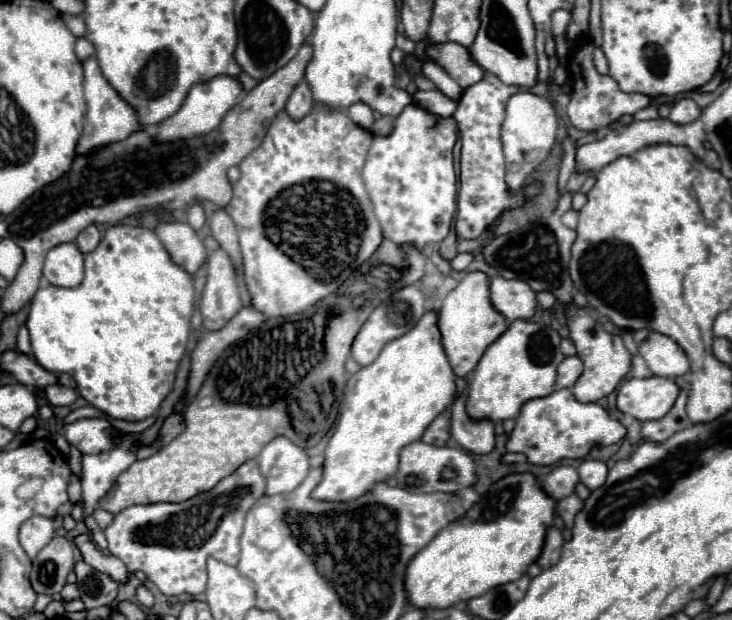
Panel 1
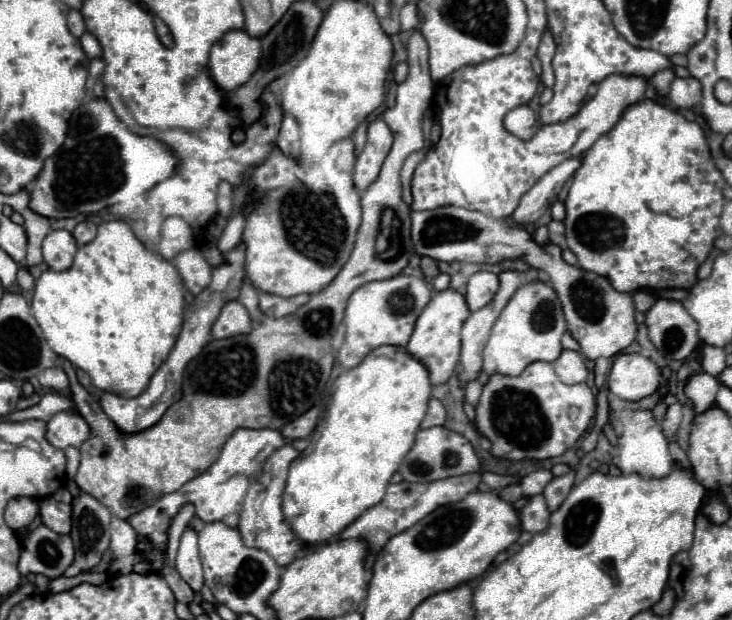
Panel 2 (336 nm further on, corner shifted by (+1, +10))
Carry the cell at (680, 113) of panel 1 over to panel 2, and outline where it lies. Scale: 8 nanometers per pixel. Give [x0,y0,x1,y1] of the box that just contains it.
[669,78,701,108]

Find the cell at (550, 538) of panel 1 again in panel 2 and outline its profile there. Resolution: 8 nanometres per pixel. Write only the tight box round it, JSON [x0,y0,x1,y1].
[519,494,551,534]

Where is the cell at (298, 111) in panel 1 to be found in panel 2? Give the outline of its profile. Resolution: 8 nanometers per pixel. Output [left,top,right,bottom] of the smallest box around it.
[277,114,299,156]

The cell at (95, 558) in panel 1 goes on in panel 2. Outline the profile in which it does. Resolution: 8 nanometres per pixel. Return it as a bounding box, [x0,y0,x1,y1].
[39,498,73,534]

